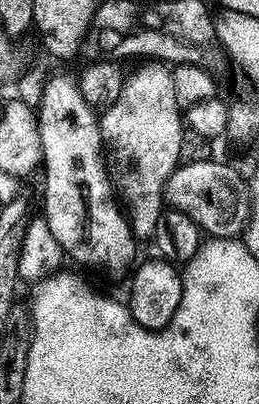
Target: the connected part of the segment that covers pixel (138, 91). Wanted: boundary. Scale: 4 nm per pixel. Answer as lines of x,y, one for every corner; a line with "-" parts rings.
141,63
133,74
121,82
119,99
111,103
100,114
101,143
109,179
113,192
119,198
124,212
133,228
133,235
138,239
152,238
157,231
157,224
166,208
165,184
176,171
181,161
181,134
183,132
183,106
175,95
173,69
165,63

